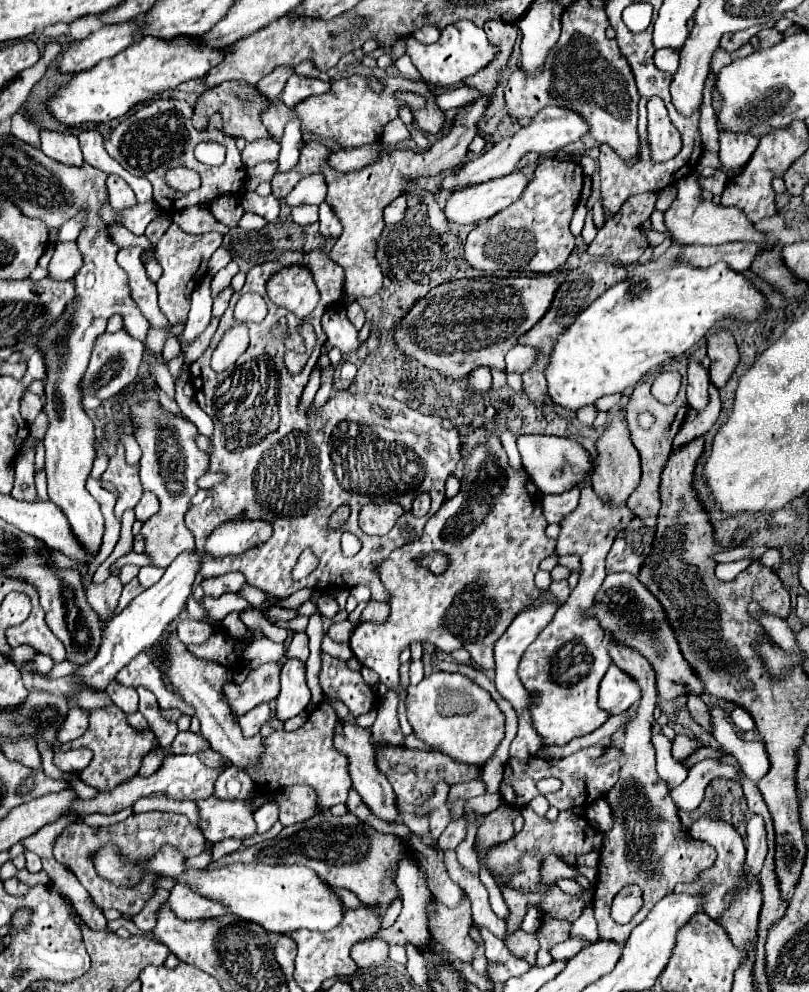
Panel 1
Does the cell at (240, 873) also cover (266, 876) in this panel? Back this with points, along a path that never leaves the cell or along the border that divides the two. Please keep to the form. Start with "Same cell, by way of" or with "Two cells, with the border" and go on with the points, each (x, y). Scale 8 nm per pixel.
Same cell, by way of (253, 875)

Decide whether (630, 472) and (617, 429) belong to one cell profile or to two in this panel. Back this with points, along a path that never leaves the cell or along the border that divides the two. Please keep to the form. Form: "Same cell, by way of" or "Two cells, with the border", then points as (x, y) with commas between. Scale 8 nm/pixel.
Same cell, by way of (619, 451)

